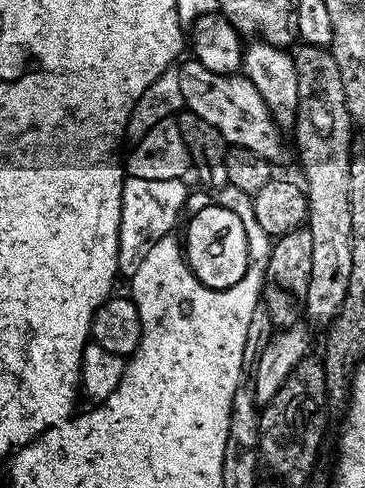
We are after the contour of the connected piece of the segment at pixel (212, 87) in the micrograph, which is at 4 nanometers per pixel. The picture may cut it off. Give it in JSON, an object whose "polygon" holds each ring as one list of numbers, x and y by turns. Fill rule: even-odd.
{"polygon":[[188,61,184,67,180,66,178,72,181,79,181,97,186,110,197,113,197,117,205,117,209,125,217,128,224,144,244,147,257,157,275,161,279,155,280,132,261,93,257,93,257,89,247,78,239,73,218,75,194,61]]}

